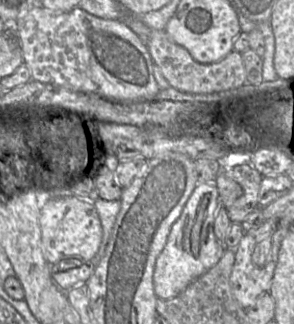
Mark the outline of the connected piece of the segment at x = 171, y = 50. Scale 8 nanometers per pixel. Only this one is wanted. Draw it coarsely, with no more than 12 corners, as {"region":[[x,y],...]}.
{"region":[[165,29],[146,46],[172,88],[211,94],[246,84],[242,53],[196,61]]}

